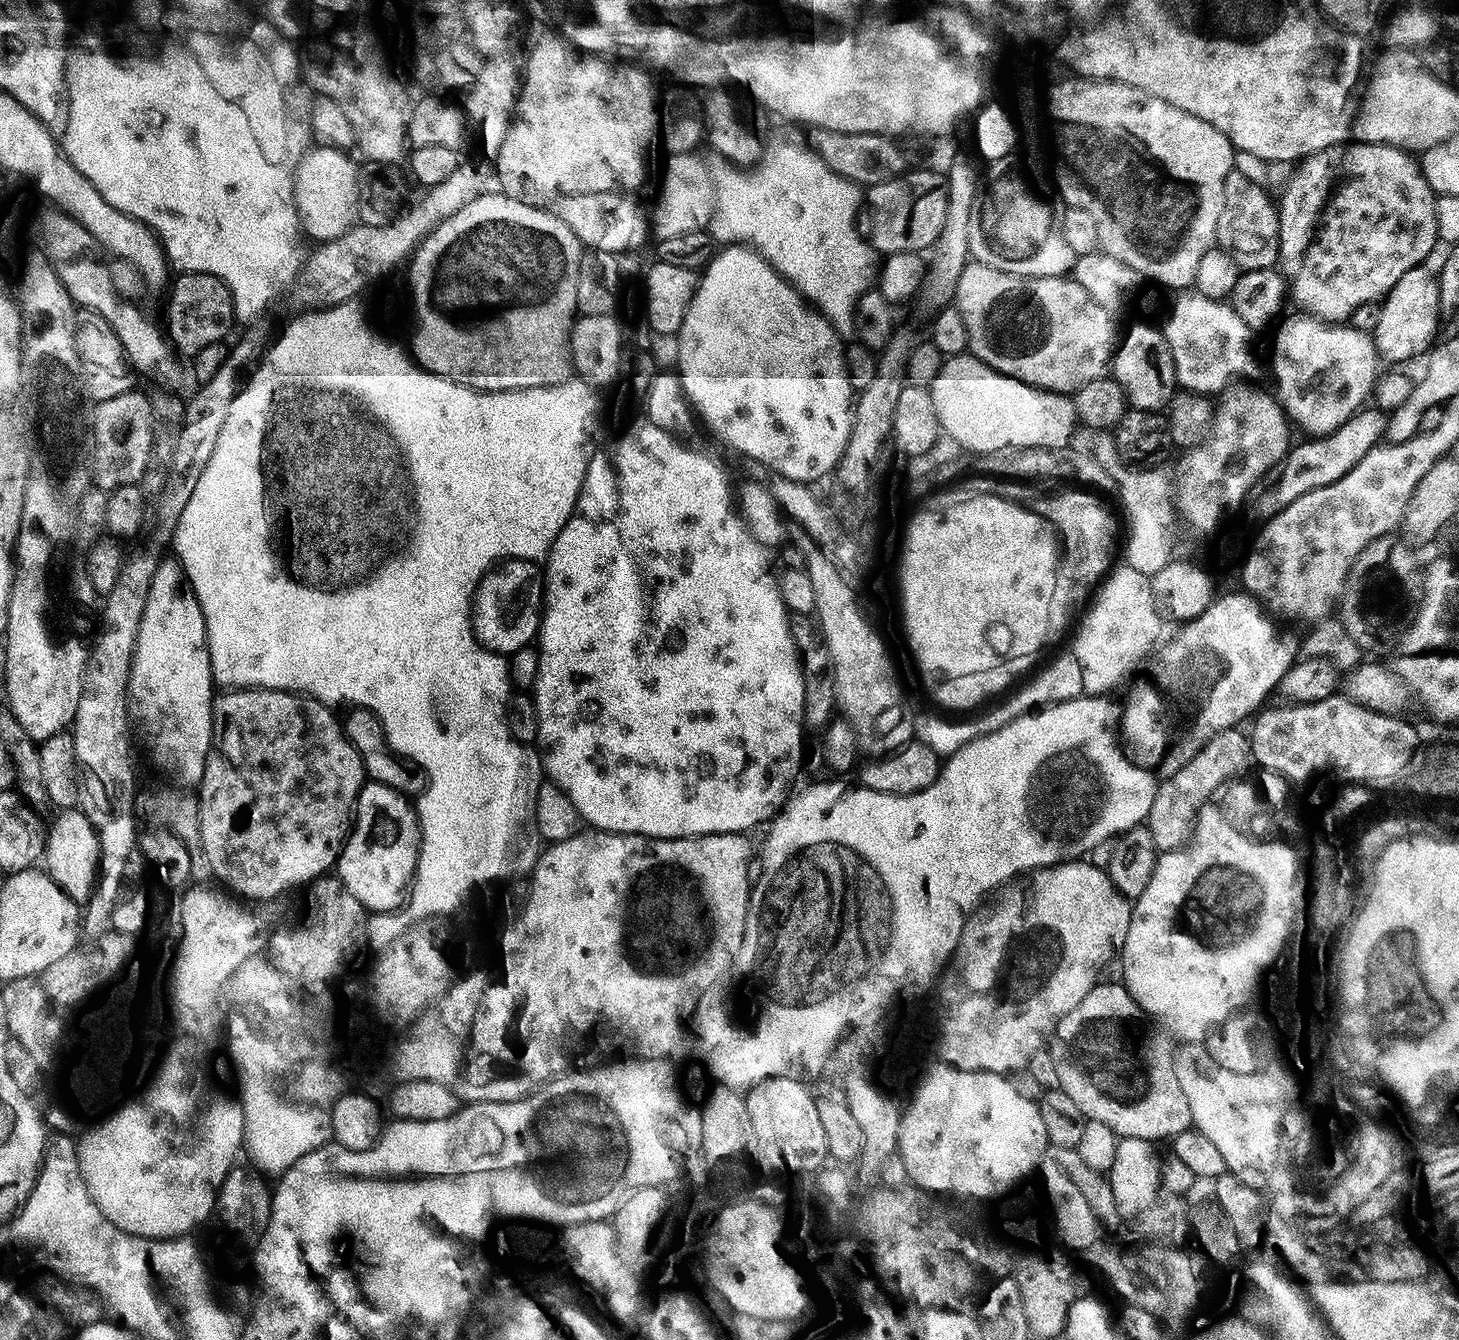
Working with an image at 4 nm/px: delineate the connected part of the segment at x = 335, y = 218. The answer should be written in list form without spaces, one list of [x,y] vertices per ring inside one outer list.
[[[321,146],[301,163],[296,190],[303,229],[316,242],[334,240],[351,231],[358,220],[362,199],[362,174],[347,151]]]

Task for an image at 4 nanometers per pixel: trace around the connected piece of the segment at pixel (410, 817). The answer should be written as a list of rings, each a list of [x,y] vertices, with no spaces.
[[[365,782],[356,799],[356,815],[352,822],[352,831],[349,832],[348,839],[342,846],[334,869],[345,890],[358,898],[369,913],[395,912],[401,909],[408,899],[412,882],[416,878],[419,853],[420,819],[416,817],[413,801],[390,786]]]

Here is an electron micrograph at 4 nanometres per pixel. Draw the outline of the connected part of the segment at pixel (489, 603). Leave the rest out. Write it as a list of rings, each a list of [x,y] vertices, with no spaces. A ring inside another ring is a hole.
[[[501,560],[478,582],[472,596],[472,632],[483,648],[497,652],[502,657],[511,657],[511,652],[520,652],[528,643],[537,639],[544,599],[544,581],[541,569],[535,560]]]

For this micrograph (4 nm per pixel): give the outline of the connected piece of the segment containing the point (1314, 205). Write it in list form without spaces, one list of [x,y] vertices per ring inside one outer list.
[[[1346,144],[1338,148],[1327,148],[1310,154],[1295,165],[1296,173],[1288,180],[1284,193],[1278,196],[1280,214],[1280,262],[1279,271],[1283,272],[1290,289],[1291,303],[1296,303],[1301,313],[1315,316],[1326,324],[1348,322],[1363,304],[1371,300],[1383,301],[1398,285],[1405,283],[1407,272],[1415,273],[1420,263],[1435,250],[1440,240],[1437,193],[1433,192],[1421,161],[1406,148],[1395,148],[1389,144]]]

